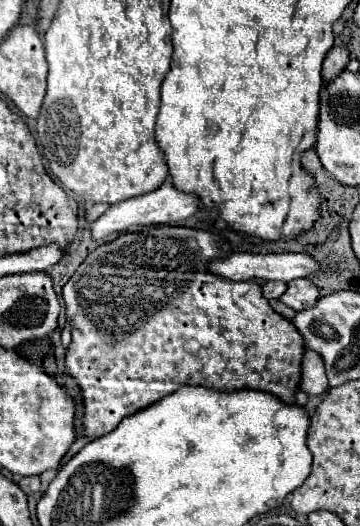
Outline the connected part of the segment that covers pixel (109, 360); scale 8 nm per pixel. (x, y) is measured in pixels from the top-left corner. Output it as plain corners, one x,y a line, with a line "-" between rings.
149,226
143,232
133,232
133,234
123,234
117,240
99,246
97,250
93,250
85,262
77,268
77,272
71,276
71,280
63,286
63,302
65,302
65,314
67,314
67,322
71,324
71,332
73,332
73,342
67,348
67,356
65,356
65,366
69,370
69,374
77,380
81,392
83,392
83,400
85,400
85,432
87,436
99,438
103,434
109,434
111,430
115,430
119,426
119,422
151,404
155,404
157,400
161,400
167,394
173,394
175,390
179,390
181,386
205,386
205,388
215,388
219,392
233,392
233,390
261,390
273,396
279,396
281,402
285,404
293,404
295,402
295,392
297,386
301,382
301,362
303,362
303,354
305,354
305,344
303,344
303,336
297,332
297,328
293,326
293,322
289,322
287,318
279,316
267,302
267,298
261,294
261,288
257,282
243,282
243,284
235,284
233,280
219,280
217,276
211,276
207,272
207,260
211,260
211,256
229,256
231,252
223,252
219,248
215,248
213,244
221,242
221,238
213,232
205,232
205,230
193,230
193,228
177,228
177,226

